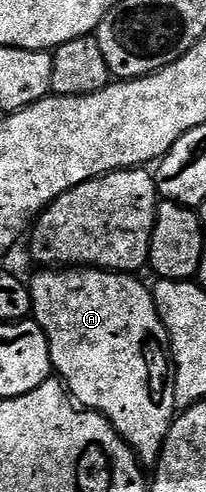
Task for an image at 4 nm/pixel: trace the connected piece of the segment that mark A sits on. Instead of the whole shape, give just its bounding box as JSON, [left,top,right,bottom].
[28,267,177,466]

